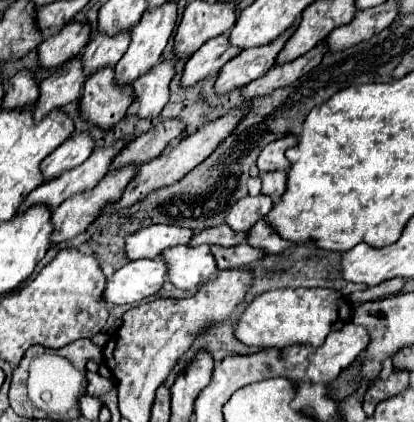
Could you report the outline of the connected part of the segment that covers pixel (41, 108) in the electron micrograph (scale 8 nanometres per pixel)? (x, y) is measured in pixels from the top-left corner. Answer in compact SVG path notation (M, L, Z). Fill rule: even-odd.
M72 60L62 68L58 68L56 74L40 82L40 98L34 106L34 120L38 122L44 116L48 116L52 110L78 100L84 82L86 76L82 72L80 60Z

